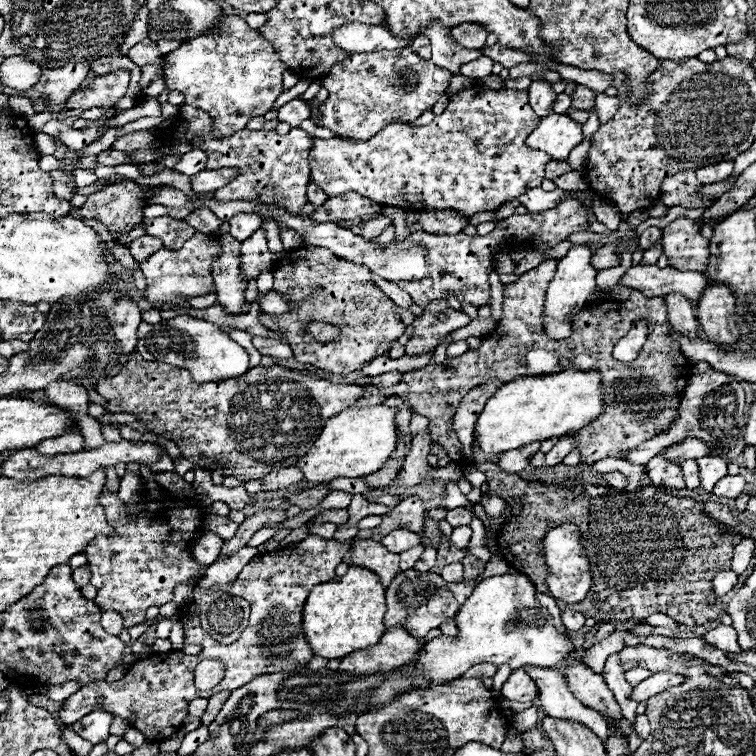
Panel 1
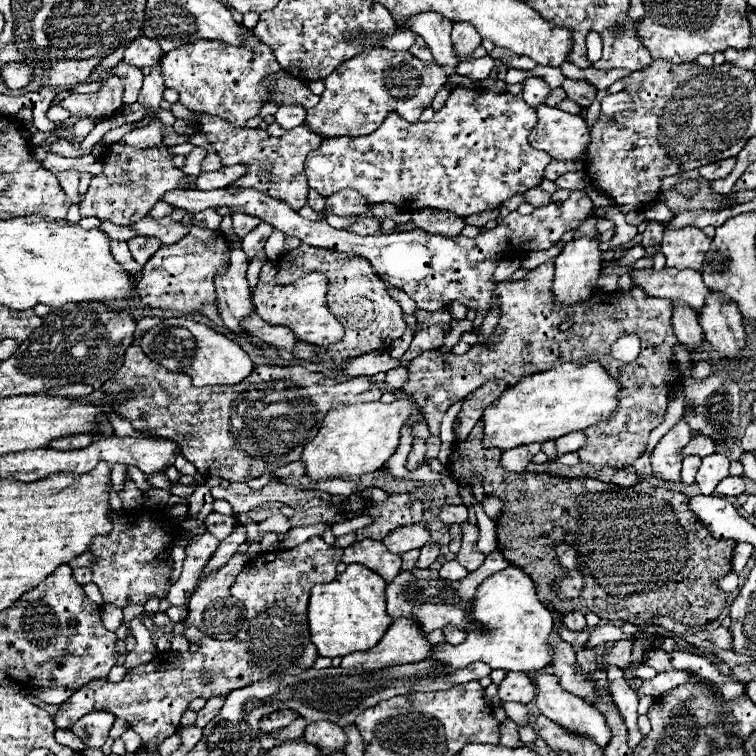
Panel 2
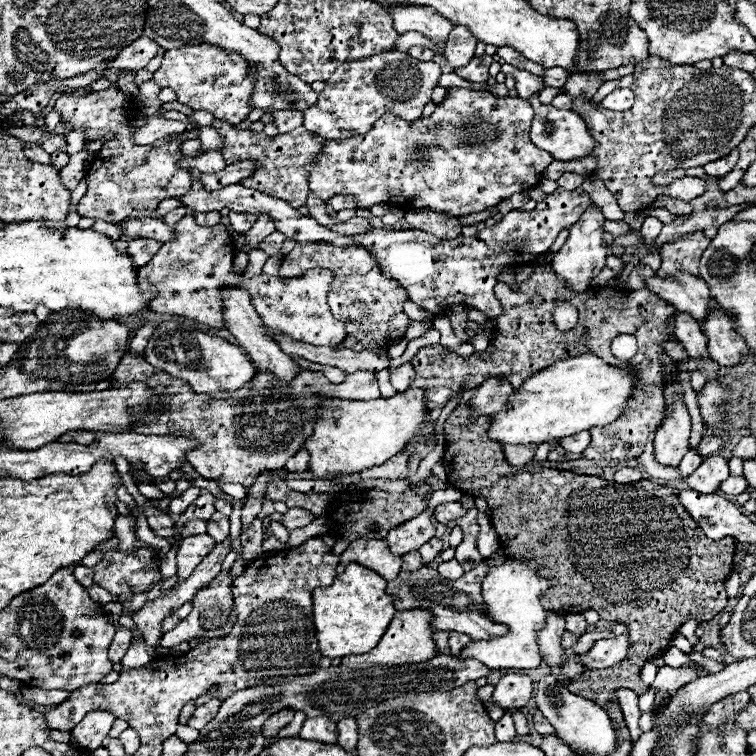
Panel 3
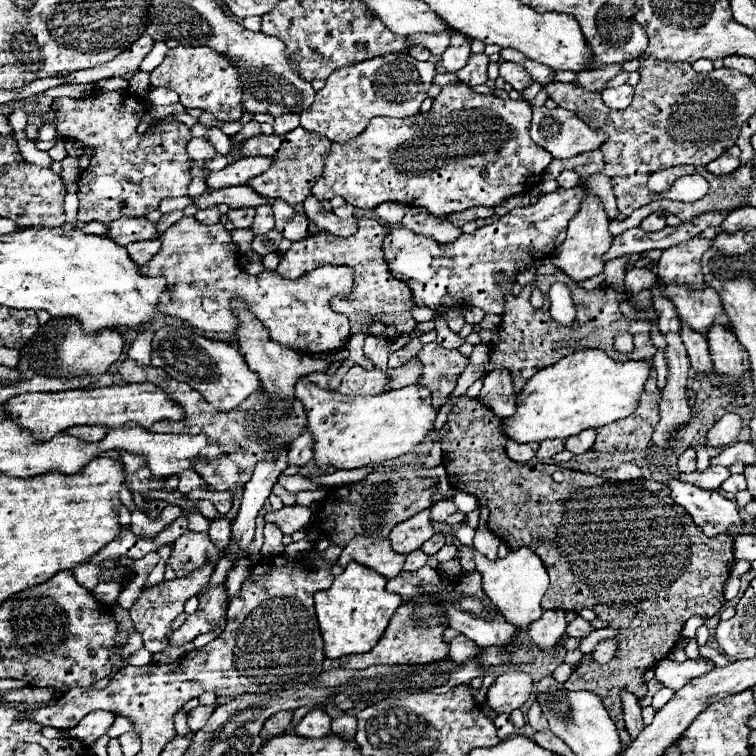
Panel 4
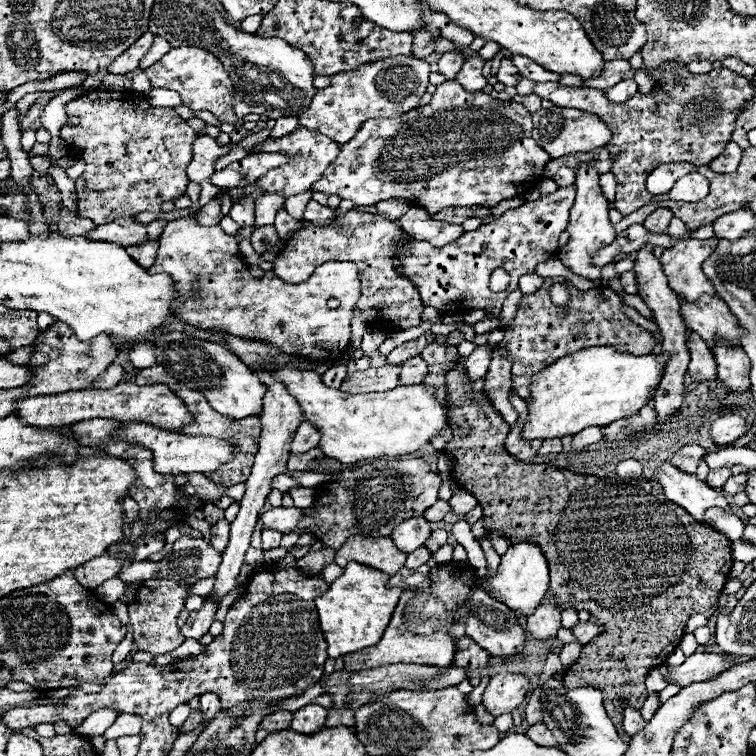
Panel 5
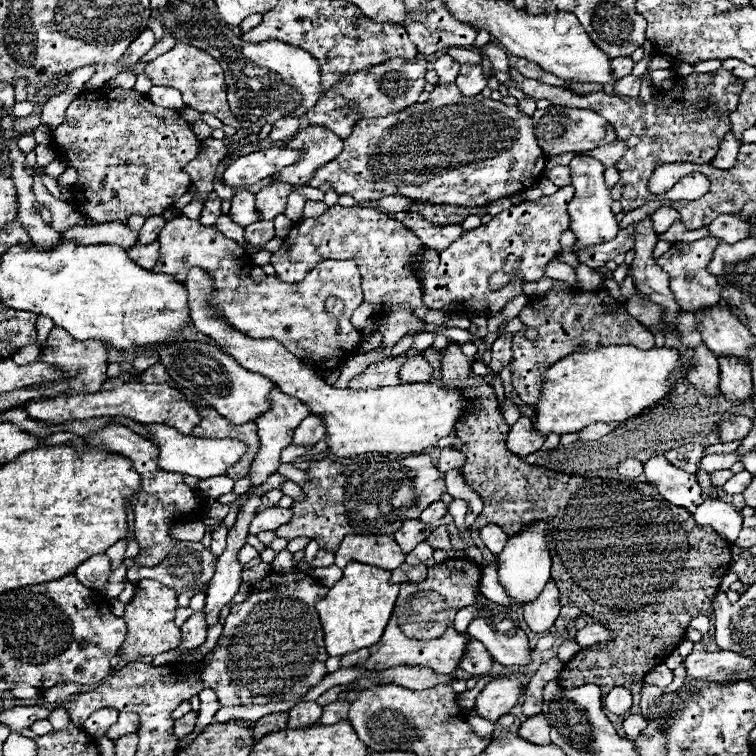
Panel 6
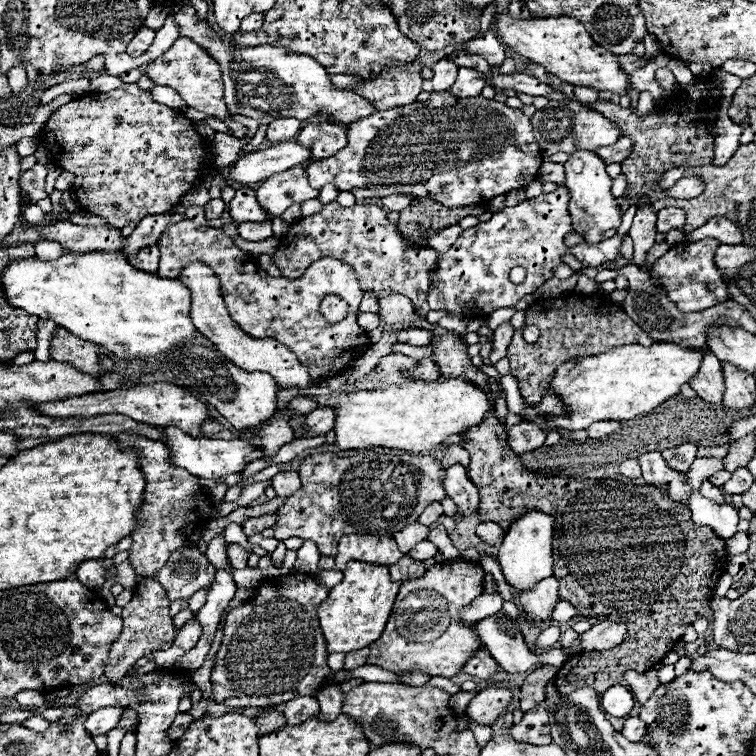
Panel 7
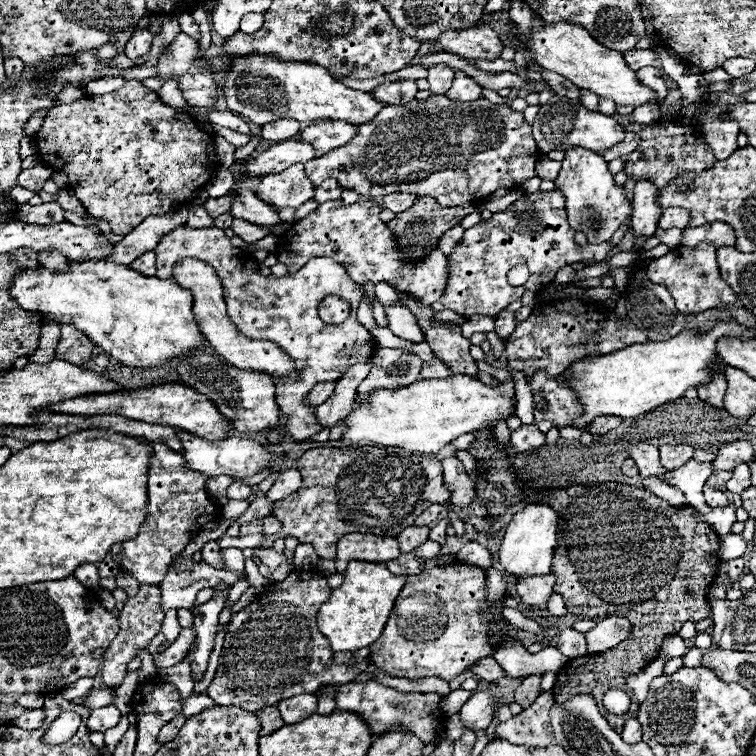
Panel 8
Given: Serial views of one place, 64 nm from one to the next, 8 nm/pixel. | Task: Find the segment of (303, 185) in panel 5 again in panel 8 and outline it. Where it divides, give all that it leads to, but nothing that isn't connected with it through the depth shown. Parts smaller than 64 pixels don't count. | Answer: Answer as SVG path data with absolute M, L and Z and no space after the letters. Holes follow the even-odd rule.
M316 122L306 126L300 138L316 148L316 156L324 156L330 150L348 144L352 134L356 134L356 126L348 126L348 122Z

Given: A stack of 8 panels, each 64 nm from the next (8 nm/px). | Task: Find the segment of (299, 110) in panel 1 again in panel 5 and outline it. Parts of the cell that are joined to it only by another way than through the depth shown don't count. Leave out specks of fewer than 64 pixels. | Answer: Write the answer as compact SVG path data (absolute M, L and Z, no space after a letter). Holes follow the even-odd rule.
M284 116L284 118L276 120L276 126L272 128L270 136L272 138L282 138L284 134L290 134L296 128L298 128L298 118L296 116Z

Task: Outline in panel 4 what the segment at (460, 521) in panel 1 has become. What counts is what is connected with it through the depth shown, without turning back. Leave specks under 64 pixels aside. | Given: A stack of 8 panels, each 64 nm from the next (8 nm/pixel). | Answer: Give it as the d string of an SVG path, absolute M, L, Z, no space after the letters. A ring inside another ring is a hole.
M440 500L430 508L430 518L434 522L444 522L448 516L452 516L456 512L458 512L458 508L456 508L456 504L452 500Z

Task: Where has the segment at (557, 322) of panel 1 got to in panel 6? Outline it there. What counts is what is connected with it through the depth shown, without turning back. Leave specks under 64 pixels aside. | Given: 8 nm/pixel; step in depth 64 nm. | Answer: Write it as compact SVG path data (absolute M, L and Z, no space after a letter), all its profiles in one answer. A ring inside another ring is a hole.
M576 156L570 162L570 172L572 172L572 186L576 188L576 194L574 194L572 202L568 204L568 212L570 212L570 230L576 236L572 252L576 254L582 248L604 244L604 242L616 238L618 222L614 220L614 212L610 210L612 196L604 184L604 166L600 162L596 162L594 158ZM578 264L574 270L576 270L576 276L578 276L578 282L580 282L582 290L598 290L604 282L602 274L598 270L592 270L586 264Z

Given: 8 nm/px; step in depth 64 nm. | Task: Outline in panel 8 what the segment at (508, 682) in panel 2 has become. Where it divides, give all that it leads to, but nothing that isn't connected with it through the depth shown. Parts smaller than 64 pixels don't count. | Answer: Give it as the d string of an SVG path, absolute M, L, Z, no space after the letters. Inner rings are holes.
M476 692L460 710L460 718L470 730L486 730L496 716L498 698L490 692Z

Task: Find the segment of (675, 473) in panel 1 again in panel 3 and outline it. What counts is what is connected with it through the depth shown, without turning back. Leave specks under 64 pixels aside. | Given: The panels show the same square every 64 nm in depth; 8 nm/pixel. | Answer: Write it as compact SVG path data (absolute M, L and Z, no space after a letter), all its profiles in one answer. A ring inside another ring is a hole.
M676 404L668 420L658 428L654 438L654 460L668 468L678 468L682 456L688 452L690 416L686 406Z

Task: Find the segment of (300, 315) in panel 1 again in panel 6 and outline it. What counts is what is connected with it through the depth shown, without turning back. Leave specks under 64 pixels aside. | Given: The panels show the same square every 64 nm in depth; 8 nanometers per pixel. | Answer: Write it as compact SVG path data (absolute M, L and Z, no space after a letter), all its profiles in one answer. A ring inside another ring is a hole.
M336 204L320 218L298 222L288 238L284 238L282 248L272 254L270 264L280 280L298 282L312 270L312 266L324 262L324 258L352 258L360 268L364 302L372 304L374 316L388 314L390 306L404 306L416 316L416 320L422 320L428 308L422 302L416 272L410 270L410 264L422 254L422 248L422 242L398 220L388 218L388 214L372 208L342 208Z

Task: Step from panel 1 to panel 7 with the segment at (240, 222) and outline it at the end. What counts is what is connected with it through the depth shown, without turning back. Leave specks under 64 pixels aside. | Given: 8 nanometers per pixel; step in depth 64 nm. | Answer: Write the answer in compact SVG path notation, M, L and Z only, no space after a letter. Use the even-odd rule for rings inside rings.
M246 186L236 190L236 196L228 204L228 210L230 210L230 216L236 224L268 220L268 214L256 202L256 192L252 188L246 188Z

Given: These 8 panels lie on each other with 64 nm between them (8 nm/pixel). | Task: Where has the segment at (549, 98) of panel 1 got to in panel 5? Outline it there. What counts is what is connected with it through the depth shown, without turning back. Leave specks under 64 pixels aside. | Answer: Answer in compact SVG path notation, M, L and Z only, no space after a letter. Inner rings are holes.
M502 58L500 62L500 68L498 68L498 80L506 86L516 86L520 80L518 80L518 70L516 66L512 64L510 58Z

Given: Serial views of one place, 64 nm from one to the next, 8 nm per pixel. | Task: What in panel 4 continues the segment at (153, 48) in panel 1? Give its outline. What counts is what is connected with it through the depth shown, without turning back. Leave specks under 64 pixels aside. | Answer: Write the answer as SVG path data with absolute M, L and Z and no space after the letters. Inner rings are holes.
M144 34L140 36L130 48L126 48L122 54L118 54L112 62L106 62L102 66L96 66L92 70L86 70L86 72L76 72L76 74L70 74L68 78L74 82L74 84L84 84L84 82L98 82L98 80L104 80L104 78L120 78L124 74L130 74L130 72L138 72L140 70L140 64L142 60L148 56L148 52L152 50L154 46L154 40Z

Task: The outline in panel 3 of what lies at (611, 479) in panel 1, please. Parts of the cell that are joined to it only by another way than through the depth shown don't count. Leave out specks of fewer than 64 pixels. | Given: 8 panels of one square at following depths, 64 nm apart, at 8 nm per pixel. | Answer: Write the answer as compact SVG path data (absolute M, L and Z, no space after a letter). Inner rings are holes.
M620 468L614 474L614 482L620 482L620 484L632 484L636 480L642 480L642 472L636 468Z

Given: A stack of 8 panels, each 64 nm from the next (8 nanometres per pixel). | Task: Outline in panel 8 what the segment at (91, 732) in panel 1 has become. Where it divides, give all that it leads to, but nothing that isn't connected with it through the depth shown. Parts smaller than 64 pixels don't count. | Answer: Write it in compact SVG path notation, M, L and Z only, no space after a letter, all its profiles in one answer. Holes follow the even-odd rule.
M104 706L104 708L96 708L92 710L90 718L88 718L88 730L90 732L106 732L110 728L114 728L120 722L122 714L116 706Z

